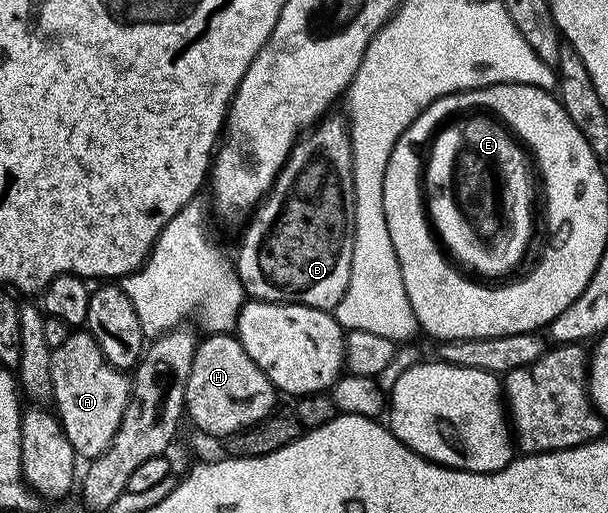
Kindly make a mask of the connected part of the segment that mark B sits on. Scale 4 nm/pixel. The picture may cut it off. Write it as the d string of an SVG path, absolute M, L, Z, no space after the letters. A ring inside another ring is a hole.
M325 115L323 119L313 124L311 128L300 133L280 173L276 175L276 181L272 183L272 189L268 191L268 195L260 201L258 207L251 213L250 219L252 221L249 222L248 229L245 230L244 237L240 240L240 253L234 256L236 273L240 275L244 291L251 299L278 302L279 304L301 304L311 308L334 310L338 306L338 302L342 302L342 298L348 293L350 266L352 265L352 255L354 254L354 174L352 173L352 147L348 137L347 123L341 117L339 120L338 117L332 115Z

